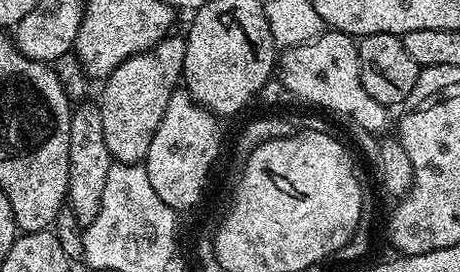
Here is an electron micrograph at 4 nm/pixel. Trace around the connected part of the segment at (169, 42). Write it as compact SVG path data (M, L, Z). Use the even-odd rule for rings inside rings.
M168 34L149 50L121 62L102 81L97 107L101 114L101 131L105 134L112 161L116 164L143 164L149 154L149 142L159 125L167 97L176 91L183 74L185 39Z

